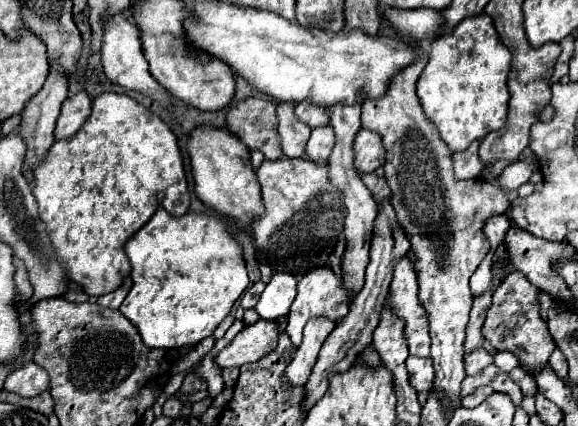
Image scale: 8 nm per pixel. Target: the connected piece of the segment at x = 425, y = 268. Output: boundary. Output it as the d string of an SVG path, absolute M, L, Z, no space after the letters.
M382 26L380 30L382 36L390 38L400 38L408 42L410 46L418 48L418 58L402 68L388 84L388 90L382 98L368 98L362 102L362 128L374 130L382 136L384 148L388 152L386 156L386 180L392 190L392 206L398 216L398 224L404 228L408 240L410 240L410 250L414 252L416 258L416 274L418 274L418 298L426 310L428 316L428 332L432 338L432 348L430 356L434 360L436 368L436 380L434 380L434 390L438 390L450 410L460 406L460 384L464 380L464 330L469 321L470 308L472 308L472 292L470 292L470 276L478 268L478 264L484 260L484 256L490 250L490 242L486 240L482 228L488 218L496 214L504 214L508 208L508 198L506 192L496 182L488 182L484 178L472 178L472 180L456 180L454 170L452 170L452 150L448 144L440 138L436 126L426 118L420 100L416 96L416 82L418 76L422 74L428 56L422 50L420 42L414 38L406 38L404 34L398 34L390 26Z

